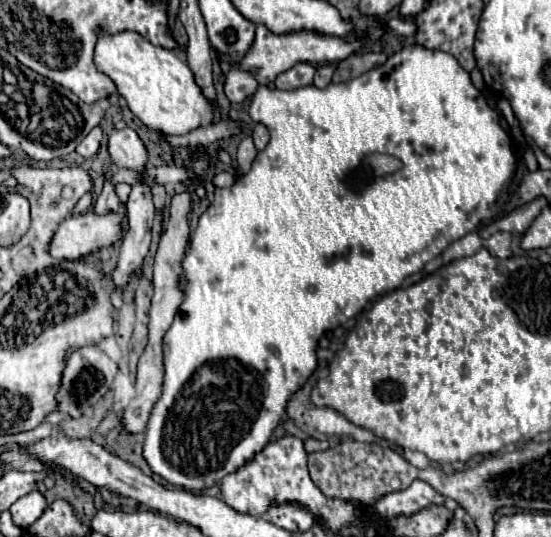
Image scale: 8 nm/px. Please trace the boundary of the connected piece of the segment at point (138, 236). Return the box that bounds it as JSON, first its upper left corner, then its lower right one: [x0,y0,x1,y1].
[113,183,155,287]

